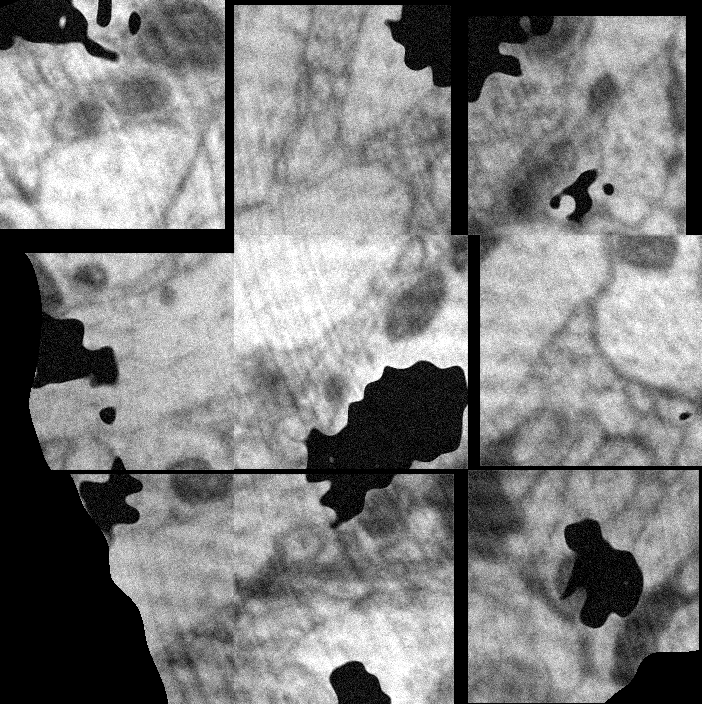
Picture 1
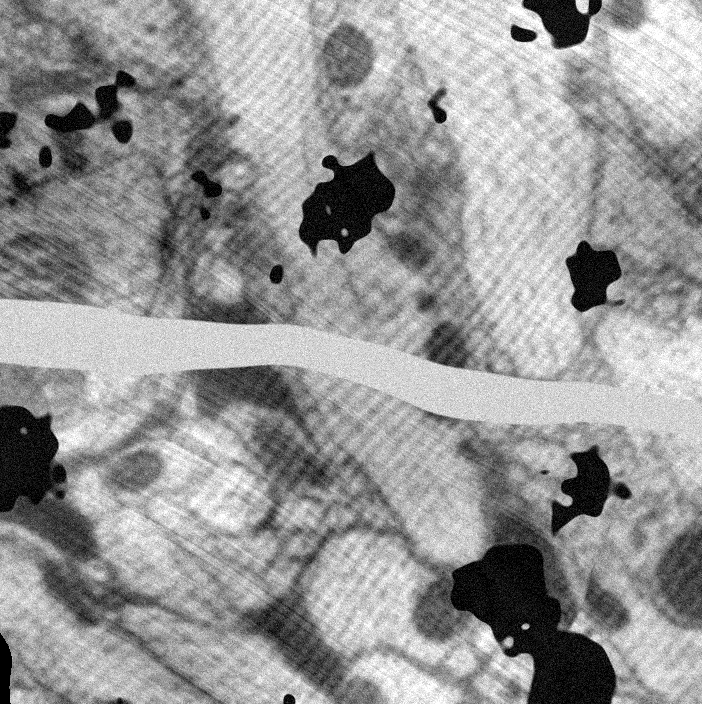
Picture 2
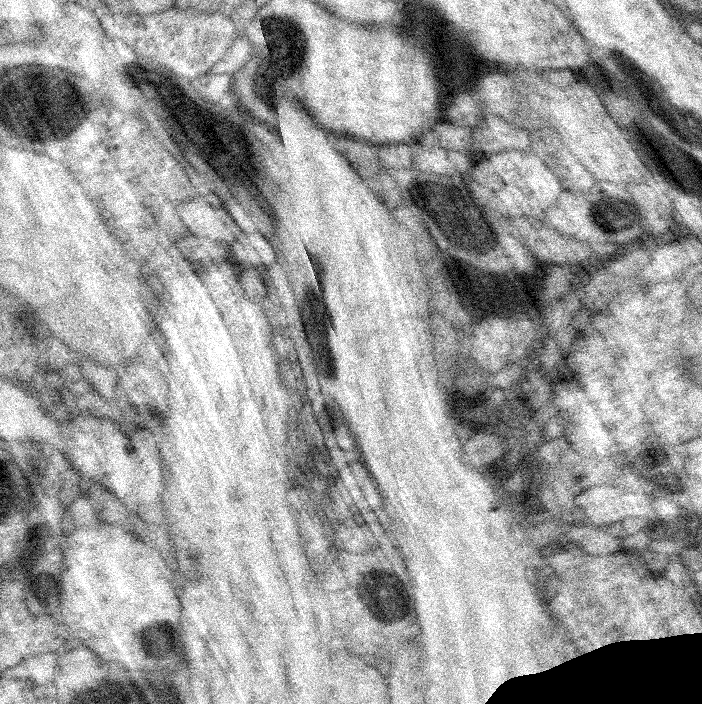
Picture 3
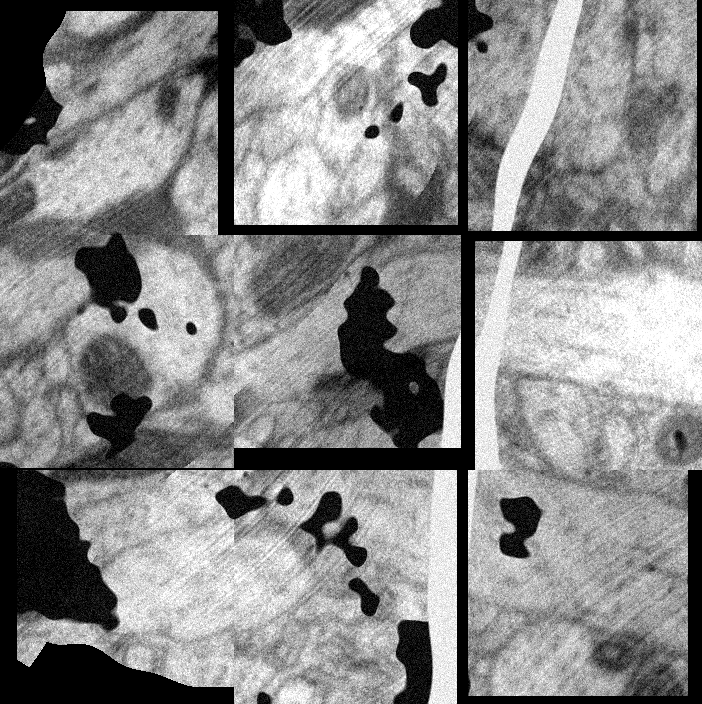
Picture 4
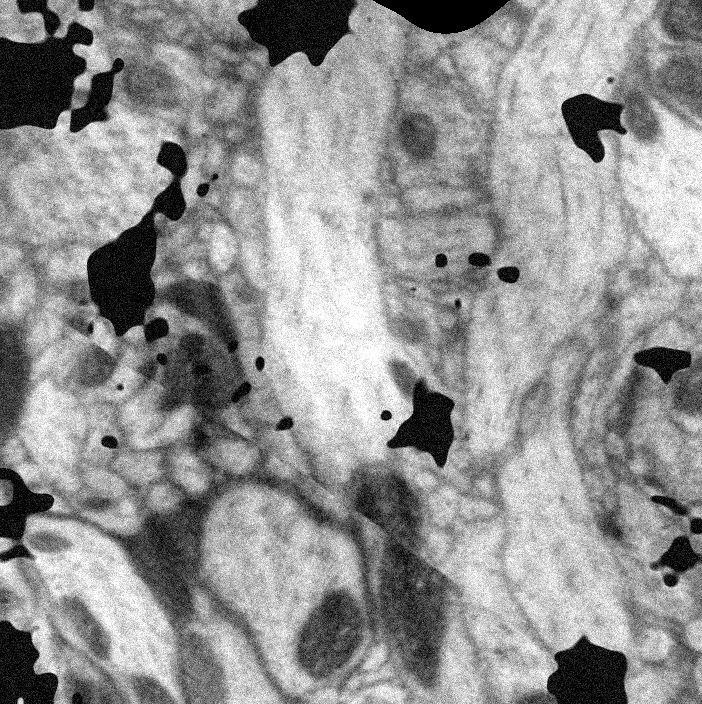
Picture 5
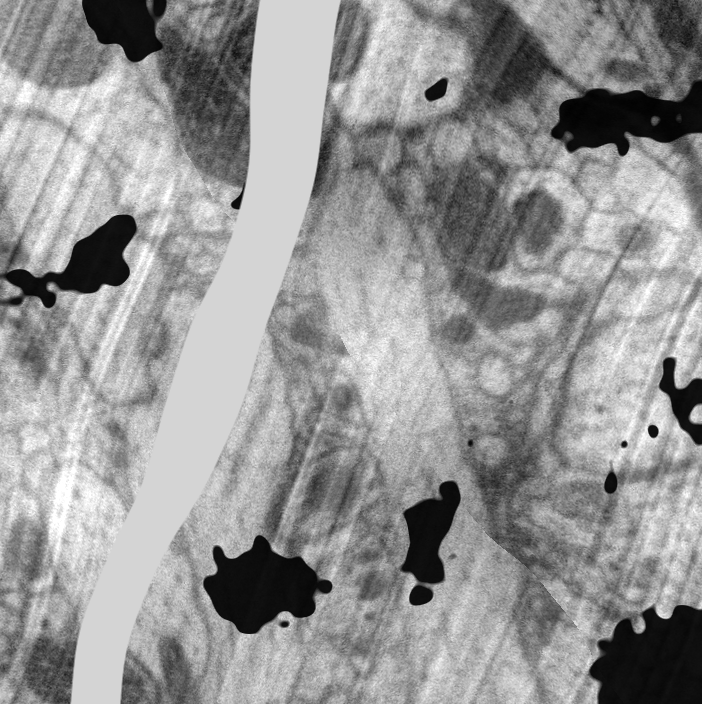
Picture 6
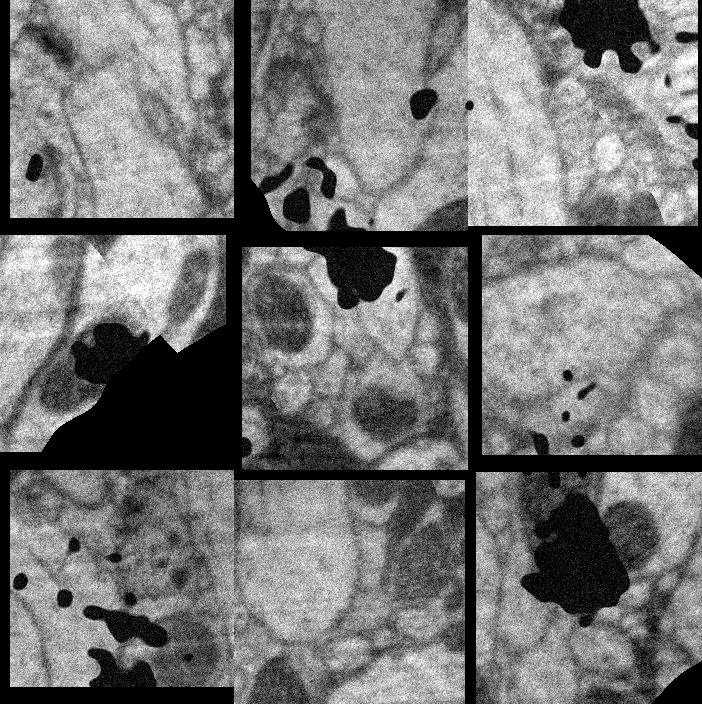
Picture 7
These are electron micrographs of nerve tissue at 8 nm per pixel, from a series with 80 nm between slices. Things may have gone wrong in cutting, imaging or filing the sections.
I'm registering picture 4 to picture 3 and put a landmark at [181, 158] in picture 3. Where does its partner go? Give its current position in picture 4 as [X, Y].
[154, 480]

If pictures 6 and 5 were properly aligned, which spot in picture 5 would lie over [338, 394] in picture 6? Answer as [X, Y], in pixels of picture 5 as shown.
[415, 337]

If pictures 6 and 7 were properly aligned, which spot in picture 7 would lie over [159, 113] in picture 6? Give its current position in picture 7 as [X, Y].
[495, 593]

